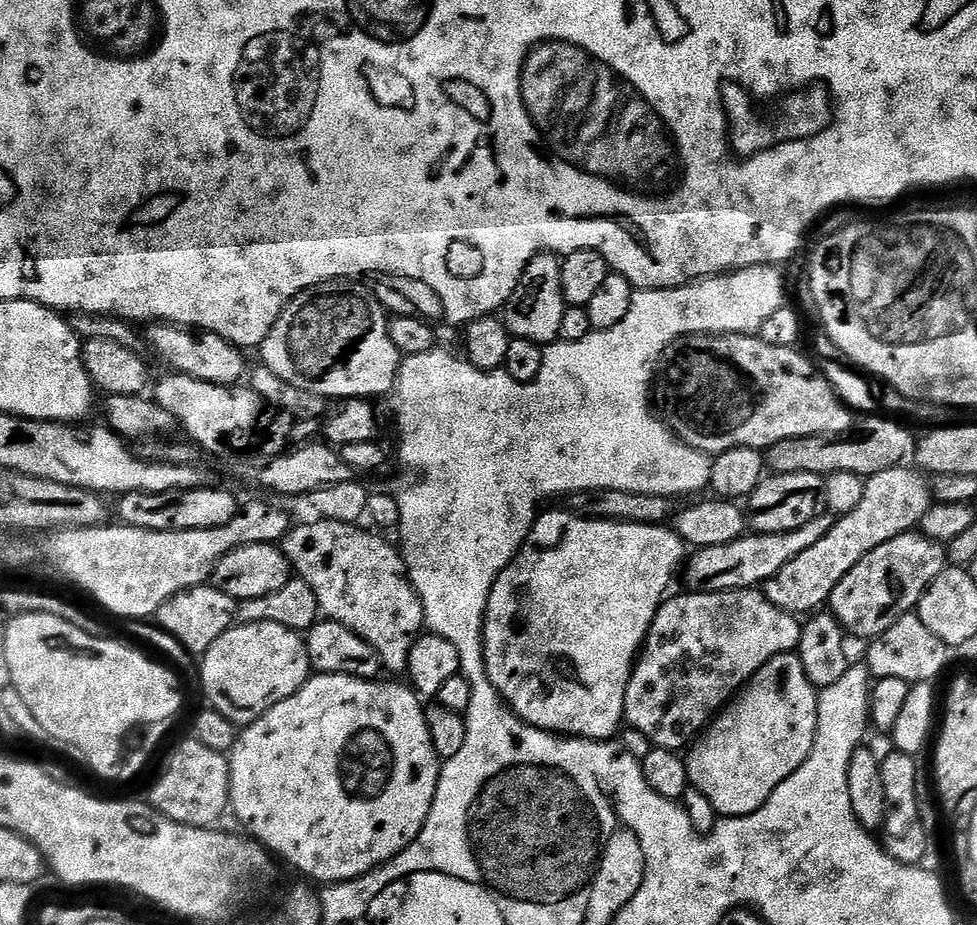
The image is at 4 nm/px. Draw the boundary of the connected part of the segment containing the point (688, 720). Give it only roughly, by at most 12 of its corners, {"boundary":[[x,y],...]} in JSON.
{"boundary":[[763,591],[656,611],[627,727],[687,749],[801,621]]}

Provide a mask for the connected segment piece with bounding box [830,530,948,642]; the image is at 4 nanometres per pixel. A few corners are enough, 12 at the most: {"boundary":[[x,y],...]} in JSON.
{"boundary":[[916,530],[882,542],[834,586],[830,611],[861,642],[886,634],[944,572]]}

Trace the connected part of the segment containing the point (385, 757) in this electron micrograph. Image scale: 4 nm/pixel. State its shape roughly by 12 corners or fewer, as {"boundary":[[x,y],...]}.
{"boundary":[[313,675],[237,735],[231,815],[324,886],[418,838],[407,683]]}

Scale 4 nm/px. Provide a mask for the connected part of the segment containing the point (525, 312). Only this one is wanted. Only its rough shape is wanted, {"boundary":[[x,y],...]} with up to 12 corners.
{"boundary":[[559,255],[528,263],[502,309],[515,339],[560,340]]}

